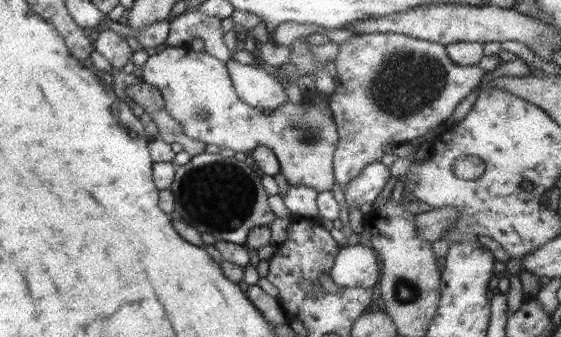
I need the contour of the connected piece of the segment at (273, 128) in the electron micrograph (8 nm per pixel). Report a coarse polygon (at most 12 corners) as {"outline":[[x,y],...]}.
{"outline":[[167,46],[138,73],[188,137],[267,145],[289,185],[334,187],[331,111],[237,96],[223,61]]}

